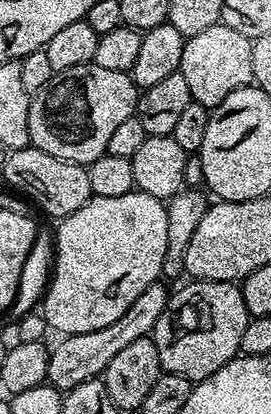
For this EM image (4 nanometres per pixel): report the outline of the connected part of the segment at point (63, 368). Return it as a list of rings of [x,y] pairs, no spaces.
[[[158,280],[150,284],[141,295],[115,320],[115,324],[107,324],[107,328],[99,328],[96,332],[83,332],[82,334],[70,334],[60,339],[57,347],[49,350],[49,363],[45,376],[48,385],[59,391],[67,391],[75,388],[75,384],[81,384],[83,380],[91,380],[104,375],[107,364],[112,357],[122,348],[127,348],[131,340],[139,340],[152,335],[155,328],[155,320],[163,316],[165,305],[169,303],[170,287],[164,286],[164,281]]]

